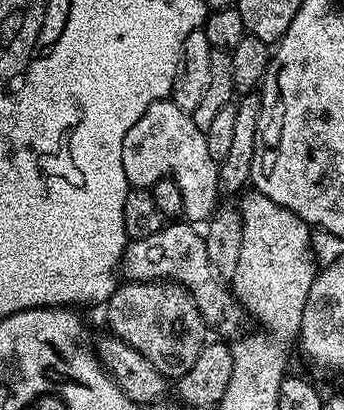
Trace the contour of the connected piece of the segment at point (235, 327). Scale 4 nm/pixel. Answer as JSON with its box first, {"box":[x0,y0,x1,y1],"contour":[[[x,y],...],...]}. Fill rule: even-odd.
{"box":[124,222,244,338],"contour":[[[170,222],[160,230],[156,230],[156,234],[148,234],[148,238],[130,240],[124,253],[125,268],[127,281],[161,280],[182,285],[197,304],[198,312],[207,325],[222,324],[218,328],[219,334],[222,335],[219,337],[234,338],[241,333],[238,331],[242,328],[244,309],[238,303],[233,291],[214,271],[205,249],[203,233],[197,227],[186,222]]]}

